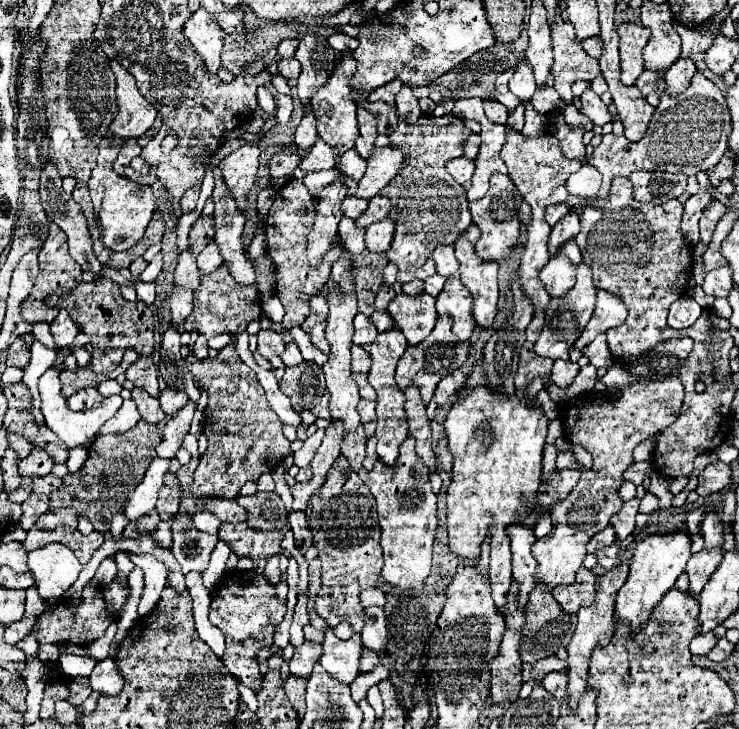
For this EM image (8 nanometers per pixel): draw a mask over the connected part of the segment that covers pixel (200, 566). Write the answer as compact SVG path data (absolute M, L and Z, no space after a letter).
M179 511L173 519L173 545L171 551L181 563L181 571L199 571L203 573L209 563L209 555L217 545L215 535L207 535L195 529L189 515Z

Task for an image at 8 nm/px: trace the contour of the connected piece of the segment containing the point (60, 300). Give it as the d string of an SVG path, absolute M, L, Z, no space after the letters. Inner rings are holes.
M97 279L91 283L79 283L69 293L53 293L47 299L47 305L51 307L71 307L71 319L77 325L81 333L89 337L89 343L93 345L91 353L91 369L95 373L111 373L119 363L127 349L135 349L139 355L151 355L153 353L153 313L151 309L141 301L127 301L123 299L119 285L111 283L109 279Z

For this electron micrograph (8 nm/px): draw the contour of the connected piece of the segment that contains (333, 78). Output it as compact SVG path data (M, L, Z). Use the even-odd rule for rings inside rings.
M351 51L341 53L341 59L337 61L335 69L331 71L329 79L325 85L321 85L313 95L311 95L311 111L317 117L317 131L319 137L337 147L337 155L345 153L355 145L357 139L357 119L355 119L355 101L351 97L351 77L355 73L355 59L351 57Z

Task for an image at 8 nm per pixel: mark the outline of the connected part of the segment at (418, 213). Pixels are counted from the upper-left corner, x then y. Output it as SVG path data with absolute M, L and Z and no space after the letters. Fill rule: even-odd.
M423 115L415 125L401 121L389 135L389 147L405 149L405 167L379 191L379 195L393 203L389 217L395 223L395 235L387 259L401 271L419 269L437 245L453 245L471 225L465 189L445 171L449 159L463 155L463 143L469 135L471 131L455 115Z

